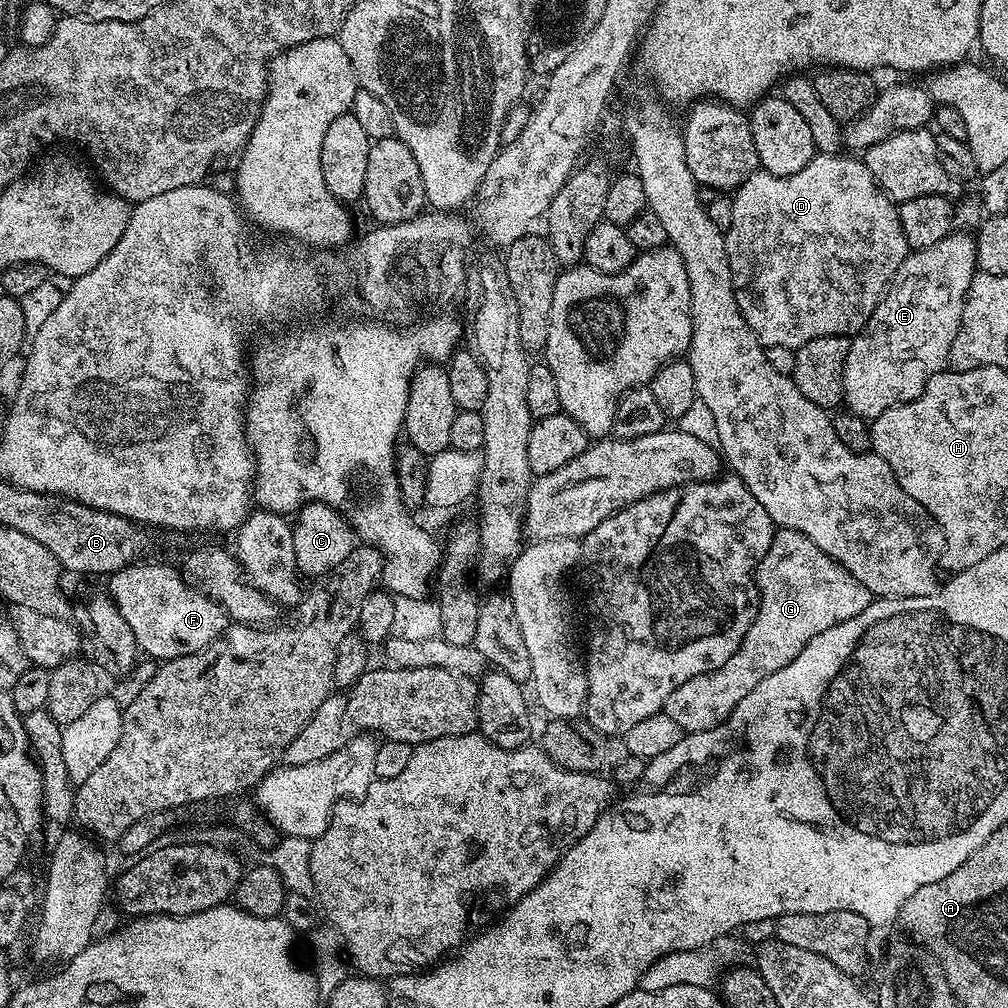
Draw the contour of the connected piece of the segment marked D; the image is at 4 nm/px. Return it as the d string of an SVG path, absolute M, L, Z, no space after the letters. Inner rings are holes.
M817 154L812 157L798 174L789 176L775 176L763 170L757 170L742 182L742 186L735 189L731 197L733 202L733 218L730 228L724 233L726 242L726 258L730 262L730 274L732 275L732 285L736 287L736 301L738 310L742 318L746 318L746 326L754 330L758 342L765 348L770 346L786 346L793 350L806 346L814 338L823 336L847 336L854 337L857 332L862 331L867 320L873 314L879 300L883 298L888 284L895 276L895 272L903 264L903 260L909 256L910 249L906 242L906 234L902 230L900 221L900 209L897 201L887 196L880 189L876 179L870 174L870 170L864 165L863 159L851 160L848 154L837 154L826 156Z

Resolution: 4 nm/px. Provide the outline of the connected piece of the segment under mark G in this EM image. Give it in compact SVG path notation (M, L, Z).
M789 528L773 531L770 550L766 550L766 558L756 567L756 588L760 591L760 605L734 658L722 662L718 670L682 682L682 686L666 698L663 711L682 726L685 734L714 730L714 726L726 722L734 706L738 706L762 678L770 678L770 674L782 670L782 666L790 666L790 662L802 654L810 638L822 634L822 630L830 630L830 626L838 626L838 622L846 622L846 618L854 618L854 614L862 614L874 599L872 592L866 590L850 570L830 558L830 554L818 550L806 534Z

